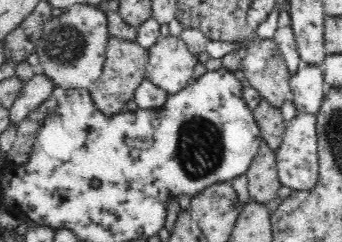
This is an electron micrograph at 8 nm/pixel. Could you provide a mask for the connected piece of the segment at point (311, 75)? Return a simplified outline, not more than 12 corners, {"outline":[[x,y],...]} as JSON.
{"outline":[[320,66],[289,80],[298,113],[315,115],[325,97]]}

